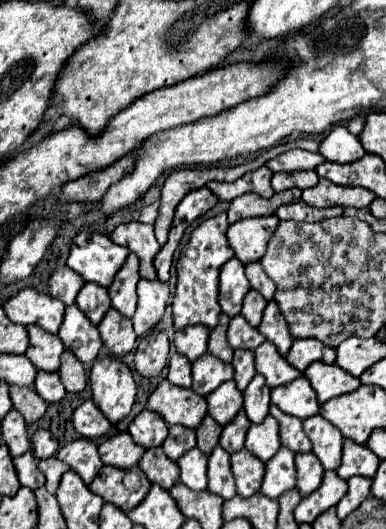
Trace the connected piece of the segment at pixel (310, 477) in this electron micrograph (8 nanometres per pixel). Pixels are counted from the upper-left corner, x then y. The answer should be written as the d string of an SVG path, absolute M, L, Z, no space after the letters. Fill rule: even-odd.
M312 452L296 454L296 470L298 470L296 488L302 496L312 494L322 484L324 468L320 468L320 462L316 460L316 456L312 456Z

